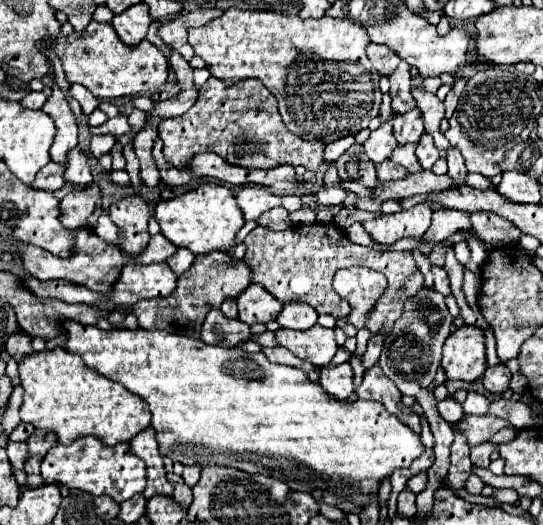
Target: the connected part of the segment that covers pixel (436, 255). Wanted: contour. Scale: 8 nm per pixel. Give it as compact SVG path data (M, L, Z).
M443 241L443 243L439 243L437 247L433 247L433 251L431 251L431 255L429 255L429 261L433 263L433 265L443 265L445 263L445 257L447 257L447 249L449 247L453 247L453 243L451 241Z

